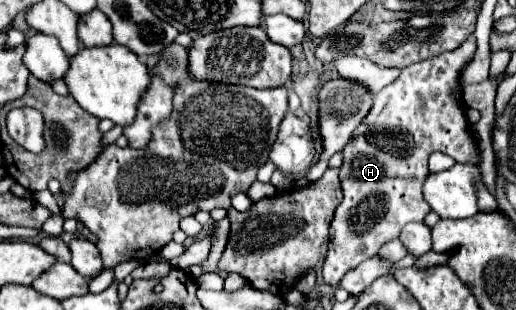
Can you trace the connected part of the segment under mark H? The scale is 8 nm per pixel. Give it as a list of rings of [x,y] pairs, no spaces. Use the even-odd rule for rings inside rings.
[[[475,38],[465,40],[457,50],[439,54],[435,58],[421,60],[417,64],[411,64],[401,70],[401,76],[385,86],[377,96],[369,110],[369,114],[363,118],[363,122],[353,132],[353,138],[343,148],[343,166],[339,172],[341,188],[343,188],[343,200],[337,206],[335,218],[331,222],[329,230],[329,252],[323,262],[323,282],[327,286],[337,288],[341,278],[361,264],[363,260],[377,256],[381,246],[393,238],[399,238],[401,230],[409,222],[423,222],[423,218],[429,214],[431,206],[423,198],[423,182],[429,176],[427,160],[433,152],[449,154],[455,162],[463,164],[477,164],[481,162],[481,148],[479,140],[475,138],[475,132],[465,116],[463,100],[455,98],[453,92],[459,84],[459,76],[467,60],[475,54]]]

